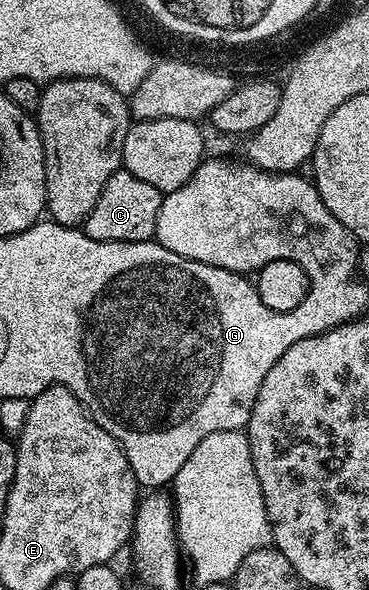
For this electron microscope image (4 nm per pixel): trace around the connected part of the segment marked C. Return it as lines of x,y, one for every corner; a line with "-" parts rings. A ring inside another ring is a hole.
124,168
116,170
103,184
103,192
99,192
99,200
95,200
95,208
83,223
85,234
91,240
100,242
147,242
157,233
159,220
159,204
162,193
151,184
139,180
129,170

